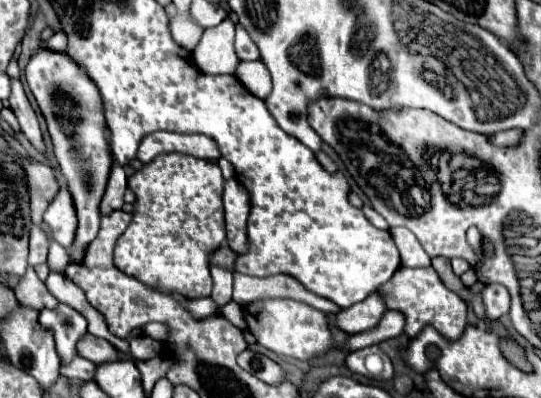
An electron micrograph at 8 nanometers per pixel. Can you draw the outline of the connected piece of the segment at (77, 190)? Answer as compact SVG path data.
M39 48L37 54L31 58L25 70L27 84L47 120L49 134L55 146L55 158L61 168L61 174L67 182L67 188L73 196L79 228L75 234L75 242L69 252L69 262L81 264L89 242L97 236L99 230L99 204L109 180L111 172L111 146L109 146L109 130L103 114L103 104L99 90L87 78L87 74L67 56L61 52L51 52Z

